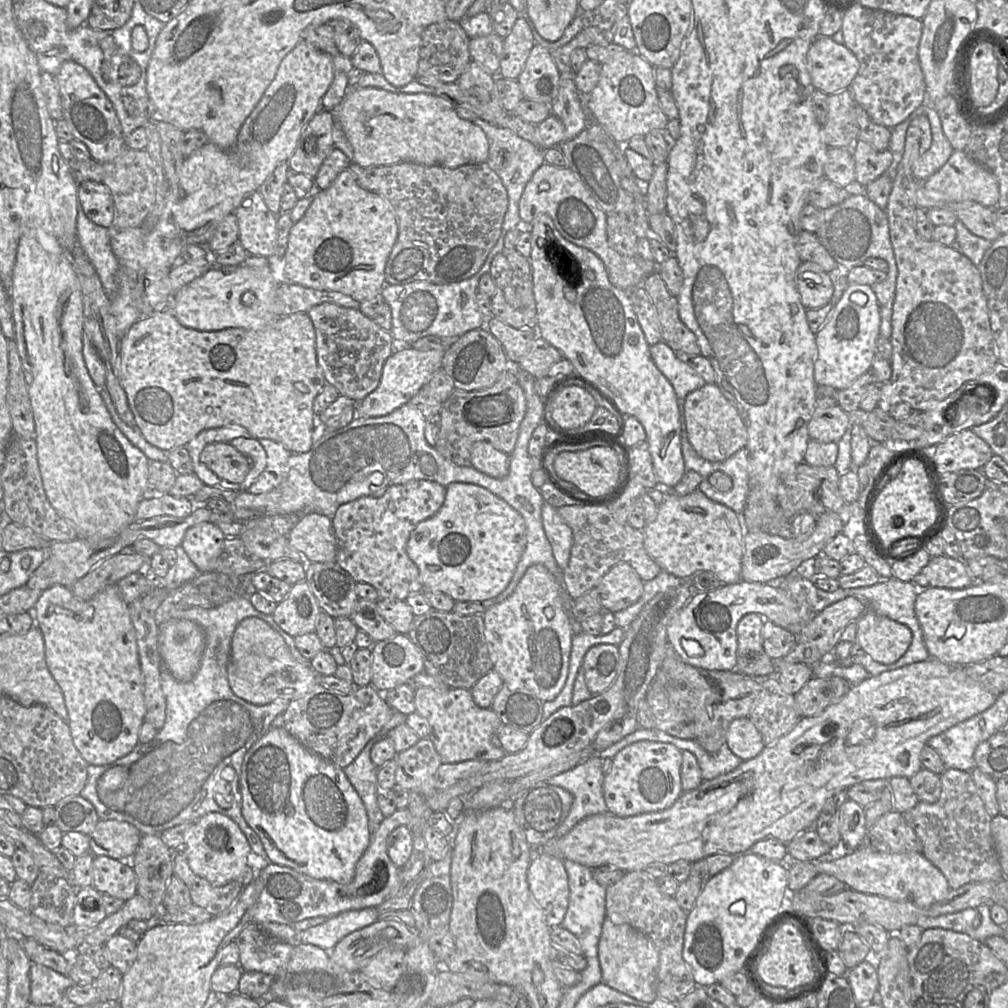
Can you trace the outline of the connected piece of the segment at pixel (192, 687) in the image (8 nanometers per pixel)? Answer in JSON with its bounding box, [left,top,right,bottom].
[79,597,309,858]

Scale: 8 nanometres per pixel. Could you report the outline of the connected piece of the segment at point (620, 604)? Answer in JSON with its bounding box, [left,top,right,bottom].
[595,563,644,613]

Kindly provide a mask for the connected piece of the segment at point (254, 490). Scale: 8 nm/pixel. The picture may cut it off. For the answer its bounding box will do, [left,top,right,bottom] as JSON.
[248,438,297,495]

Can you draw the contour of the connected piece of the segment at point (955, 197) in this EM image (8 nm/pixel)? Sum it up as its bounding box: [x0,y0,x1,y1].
[924,151,999,208]

